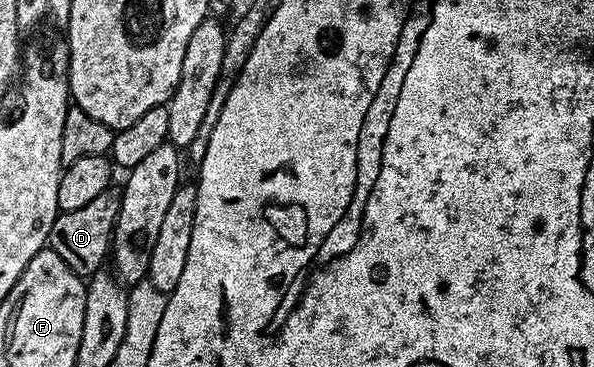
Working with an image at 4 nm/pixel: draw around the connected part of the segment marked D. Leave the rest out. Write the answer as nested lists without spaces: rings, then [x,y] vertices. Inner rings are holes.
[[[109,187],[93,202],[81,206],[81,210],[69,210],[60,212],[59,217],[53,222],[53,230],[49,247],[57,254],[61,254],[61,262],[69,266],[78,276],[90,278],[108,263],[109,253],[113,248],[115,223],[119,217],[120,193],[114,187]]]

